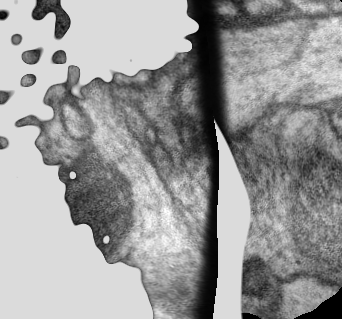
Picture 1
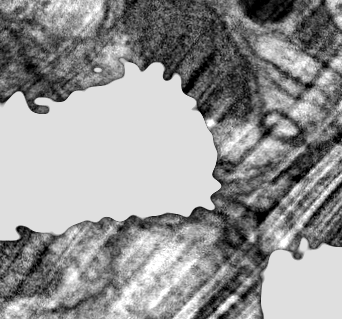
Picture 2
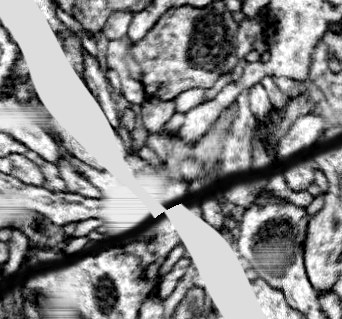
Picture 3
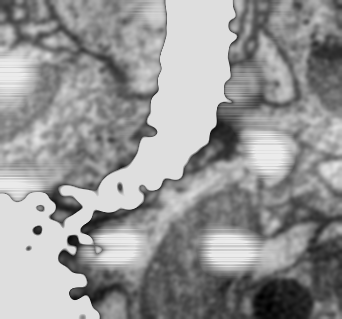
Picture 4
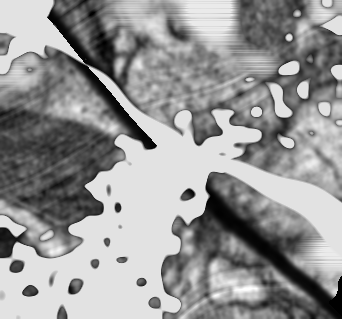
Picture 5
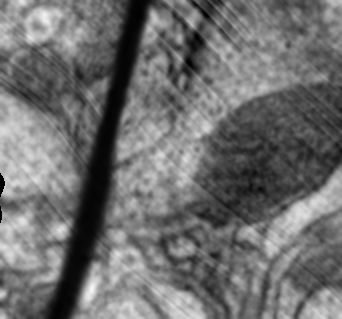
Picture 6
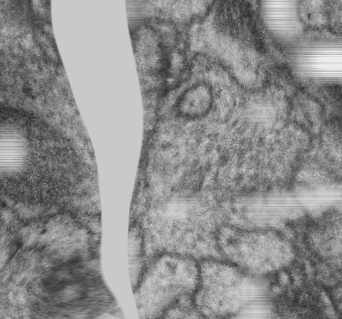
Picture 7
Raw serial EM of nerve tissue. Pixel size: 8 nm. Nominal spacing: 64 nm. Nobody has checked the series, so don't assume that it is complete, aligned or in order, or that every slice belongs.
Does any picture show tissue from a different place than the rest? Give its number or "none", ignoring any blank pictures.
3

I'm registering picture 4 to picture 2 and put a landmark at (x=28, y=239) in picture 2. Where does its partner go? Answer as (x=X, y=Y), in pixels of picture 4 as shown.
(x=33, y=106)

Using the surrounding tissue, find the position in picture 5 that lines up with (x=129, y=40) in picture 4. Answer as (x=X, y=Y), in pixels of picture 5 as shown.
(x=298, y=155)

